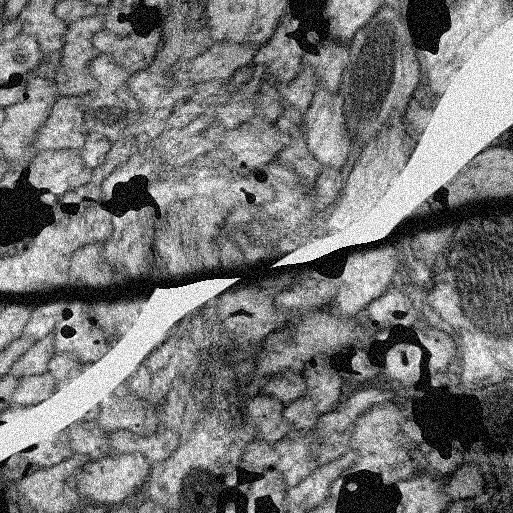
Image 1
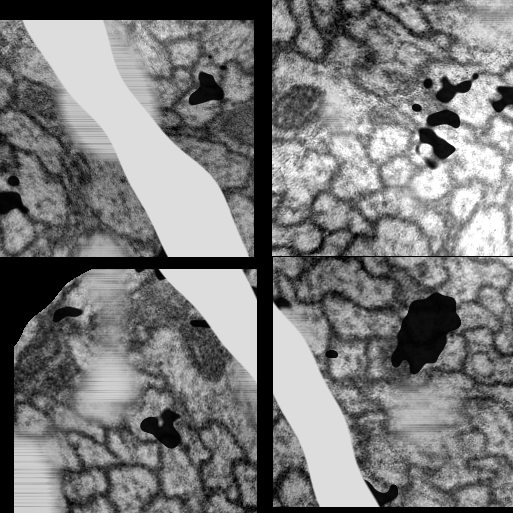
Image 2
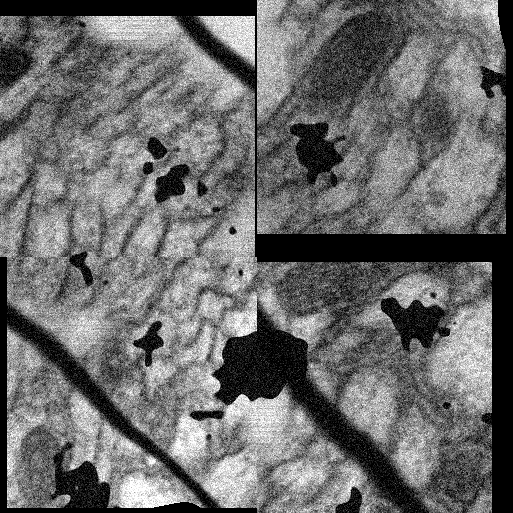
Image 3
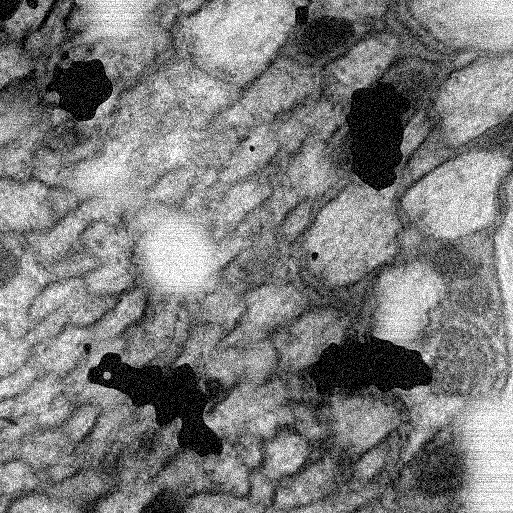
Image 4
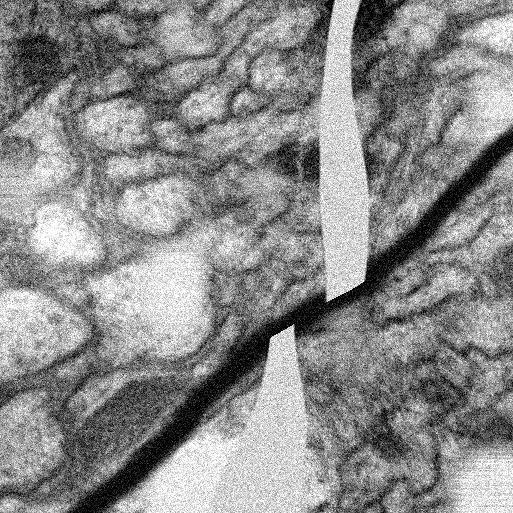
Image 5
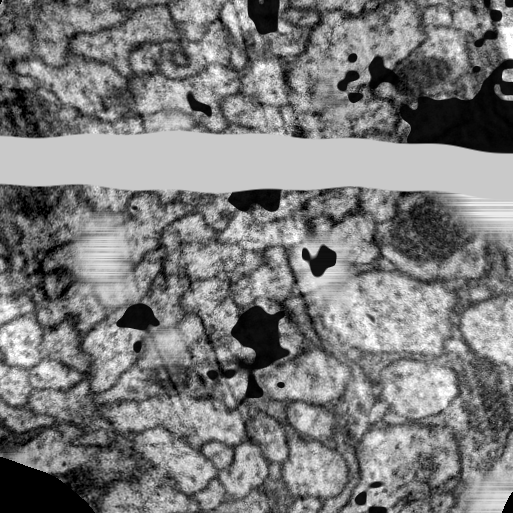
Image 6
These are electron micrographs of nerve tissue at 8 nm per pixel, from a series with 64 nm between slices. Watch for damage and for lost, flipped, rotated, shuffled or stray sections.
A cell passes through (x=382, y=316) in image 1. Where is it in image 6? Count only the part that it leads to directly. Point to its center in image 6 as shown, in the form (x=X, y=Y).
(x=318, y=423)

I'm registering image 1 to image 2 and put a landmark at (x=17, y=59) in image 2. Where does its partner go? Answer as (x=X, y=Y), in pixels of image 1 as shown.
(x=194, y=211)

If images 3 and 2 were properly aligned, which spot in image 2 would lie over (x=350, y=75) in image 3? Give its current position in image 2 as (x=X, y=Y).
(x=242, y=115)

